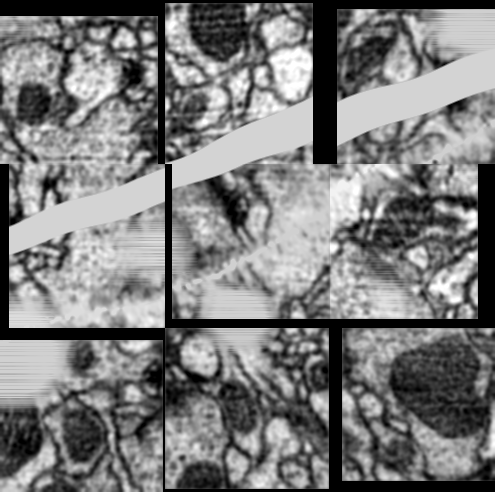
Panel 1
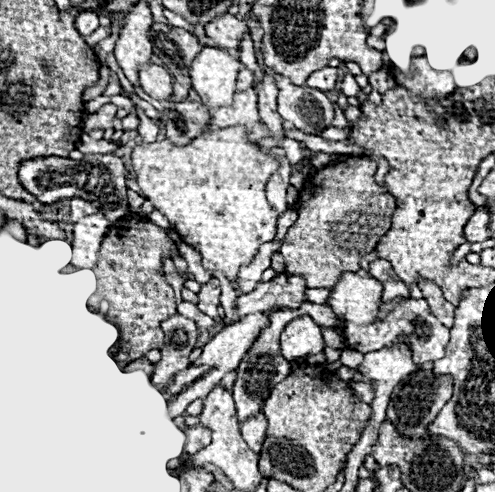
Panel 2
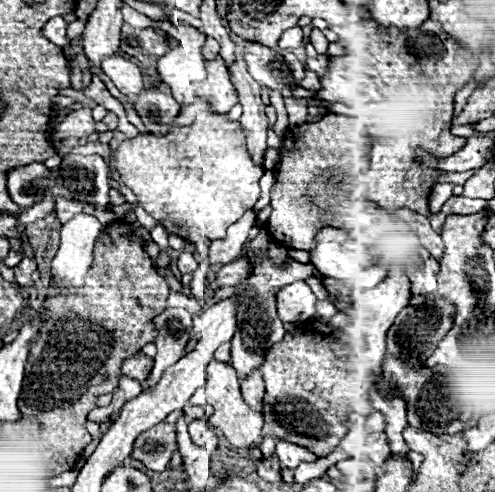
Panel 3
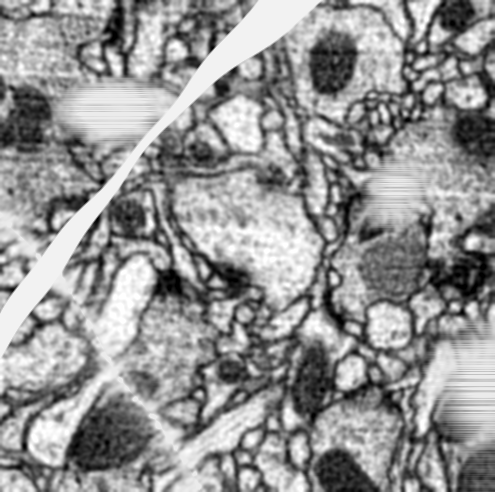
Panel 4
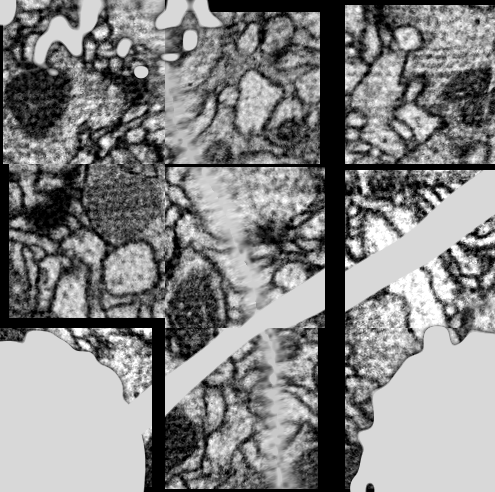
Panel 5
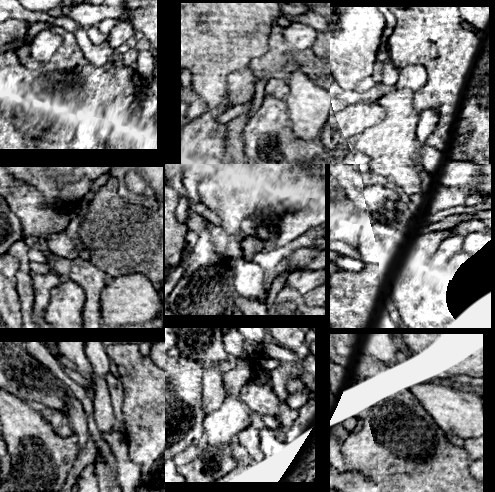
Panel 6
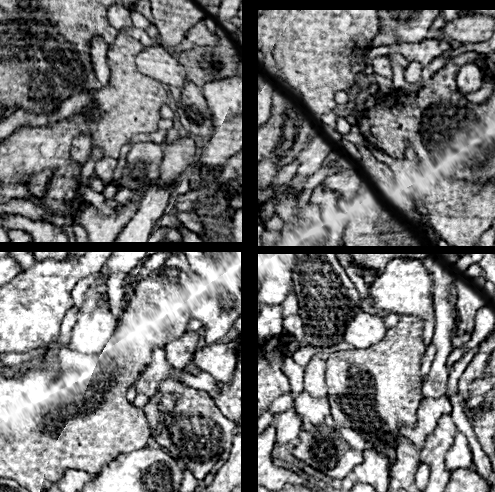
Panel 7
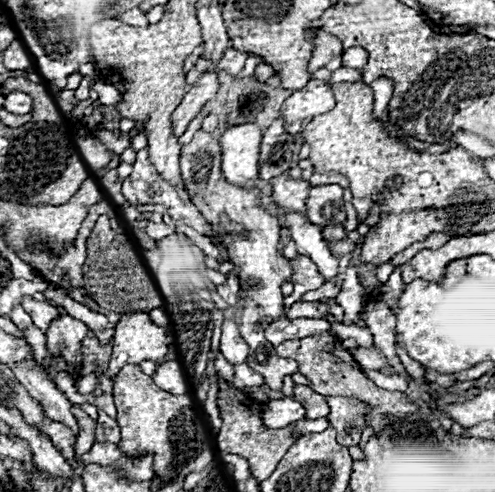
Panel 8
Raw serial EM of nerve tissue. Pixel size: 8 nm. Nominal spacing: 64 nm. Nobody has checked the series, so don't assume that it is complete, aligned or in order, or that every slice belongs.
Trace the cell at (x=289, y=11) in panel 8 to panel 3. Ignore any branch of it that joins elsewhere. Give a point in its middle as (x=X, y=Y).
(x=102, y=36)

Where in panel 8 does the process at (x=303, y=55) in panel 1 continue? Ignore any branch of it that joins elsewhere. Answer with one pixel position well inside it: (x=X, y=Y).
(x=239, y=143)

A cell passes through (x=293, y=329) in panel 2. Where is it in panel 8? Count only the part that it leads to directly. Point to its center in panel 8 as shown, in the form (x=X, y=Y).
(x=173, y=378)

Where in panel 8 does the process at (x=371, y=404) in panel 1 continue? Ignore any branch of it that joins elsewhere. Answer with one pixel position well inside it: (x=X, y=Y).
(x=315, y=406)

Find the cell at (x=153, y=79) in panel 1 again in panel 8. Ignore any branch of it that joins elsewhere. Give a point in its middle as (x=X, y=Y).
(x=145, y=63)

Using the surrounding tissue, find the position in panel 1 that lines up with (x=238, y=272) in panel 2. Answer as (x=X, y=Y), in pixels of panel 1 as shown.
(x=274, y=290)

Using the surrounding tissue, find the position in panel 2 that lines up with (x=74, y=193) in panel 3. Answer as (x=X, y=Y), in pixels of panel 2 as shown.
(x=90, y=192)

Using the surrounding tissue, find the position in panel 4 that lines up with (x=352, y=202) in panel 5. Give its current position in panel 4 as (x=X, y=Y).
(x=163, y=234)

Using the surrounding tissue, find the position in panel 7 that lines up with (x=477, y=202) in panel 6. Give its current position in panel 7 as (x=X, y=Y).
(x=5, y=188)

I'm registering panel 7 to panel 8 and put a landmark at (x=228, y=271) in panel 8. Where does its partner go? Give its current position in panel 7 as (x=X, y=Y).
(x=263, y=225)

